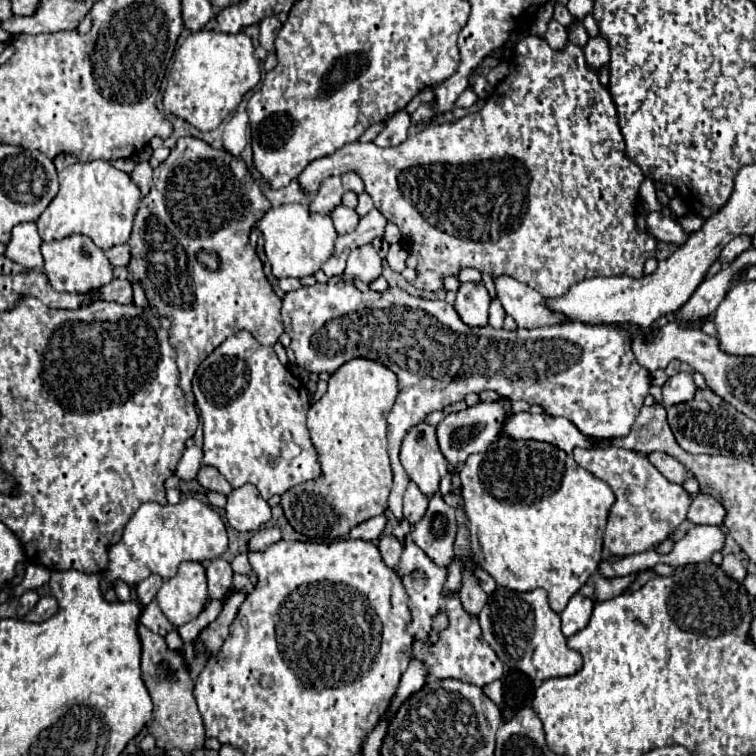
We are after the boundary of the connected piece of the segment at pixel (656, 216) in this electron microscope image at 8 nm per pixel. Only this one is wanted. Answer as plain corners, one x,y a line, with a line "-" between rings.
649,212
647,214
647,230
653,234
653,238
657,238
661,242
683,244
687,238
681,224
673,216
661,214
661,212

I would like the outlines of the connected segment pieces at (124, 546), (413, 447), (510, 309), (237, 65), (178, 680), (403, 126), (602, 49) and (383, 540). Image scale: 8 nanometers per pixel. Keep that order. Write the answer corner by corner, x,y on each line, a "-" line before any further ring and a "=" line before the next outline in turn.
185,498
179,504
143,504
129,520
121,542
109,548
109,566
103,578
123,580
129,586
145,580
149,574
173,578
181,562
207,562
227,550
227,530
221,516
197,498
=
425,422
413,426
401,444
399,458
409,478
425,496
439,492
439,480
449,462
439,450
433,426
=
495,278
495,286
497,298
501,300
505,312
517,322
519,328
539,328
569,322
565,314
553,312
547,306
547,300
537,290
517,282
515,278
=
199,30
191,34
175,54
175,62
169,72
167,88
163,94
163,110
177,118
183,118
185,122
189,122
199,130
215,130
223,122
223,118
227,118
239,106
243,96
257,86
259,78
261,68
259,60
253,56
253,44
249,36
245,36
243,32
225,34
217,30
=
139,626
139,638
143,644
143,656
141,656
143,680
153,700
153,716
147,722
149,734
155,738
155,744
165,750
171,748
179,748
181,752
201,750
205,744
205,728
193,696
193,680
189,676
181,652
171,650
165,638
153,634
151,630
145,630
145,626
=
399,110
397,114
393,114
387,122
383,132
373,140
377,146
397,146
401,144
411,132
411,120
409,114
405,110
=
601,36
591,38
587,42
587,46
583,48
583,52
585,52
587,66
593,70
599,70
599,68
607,66
607,62
609,62
609,44
=
381,536
379,538
379,552
383,556
383,562
391,568
391,570
399,570
399,556
401,556
401,544
397,538
393,536

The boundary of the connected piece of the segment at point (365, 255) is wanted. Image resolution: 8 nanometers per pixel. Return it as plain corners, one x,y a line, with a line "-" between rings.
371,244
353,250
347,258
345,276
351,276
365,284
371,284
375,278
379,278
381,276
381,258
379,258
377,250

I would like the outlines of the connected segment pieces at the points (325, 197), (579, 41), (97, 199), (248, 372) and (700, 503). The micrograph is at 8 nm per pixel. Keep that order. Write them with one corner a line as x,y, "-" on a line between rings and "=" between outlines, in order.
331,176
331,178
327,178
327,180
321,184
317,196
313,198
313,204
309,204
309,210
327,216
327,214
331,214
331,212
341,204
341,196
343,196
341,178
=
575,22
571,28
569,28
569,40
573,42
573,44
577,44
577,46
585,46
585,42
589,40
589,36
587,36
587,32
585,32
585,28
581,26
581,22
=
107,160
71,164
59,172
59,192
37,220
39,236
49,242
71,234
85,234
101,250
125,244
129,240
139,202
139,186
133,184
129,174
113,168
=
247,330
229,336
201,362
193,378
193,394
197,408
201,410
203,462
215,466
233,488
253,482
259,488
261,498
269,500
275,494
283,494
297,484
321,476
317,452
313,450
305,426
305,414
311,406
307,388
279,362
273,348
261,346
=
697,494
689,506
687,520
693,524
721,524
725,518
725,508
707,494

